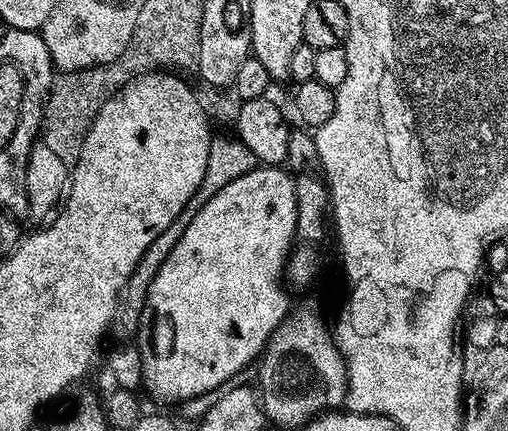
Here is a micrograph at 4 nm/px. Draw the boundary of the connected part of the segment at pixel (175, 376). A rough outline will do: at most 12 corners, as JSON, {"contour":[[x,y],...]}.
{"contour":[[235,177],[151,281],[142,384],[224,388],[291,311],[296,185]]}

